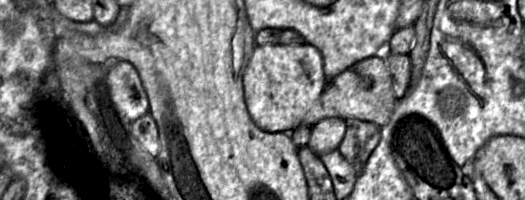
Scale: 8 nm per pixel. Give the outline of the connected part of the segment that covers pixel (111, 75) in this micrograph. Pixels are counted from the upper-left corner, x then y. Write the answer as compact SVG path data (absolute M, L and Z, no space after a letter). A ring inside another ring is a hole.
M116 61L108 68L106 85L114 108L128 121L149 112L148 96L140 76L128 61Z

